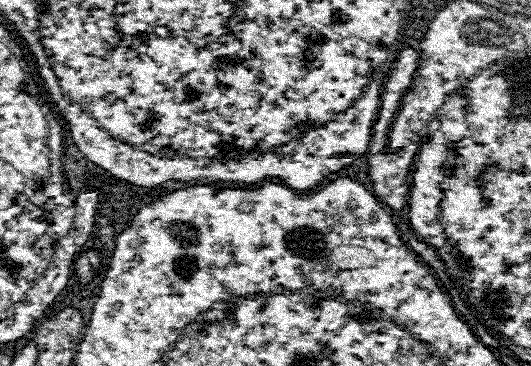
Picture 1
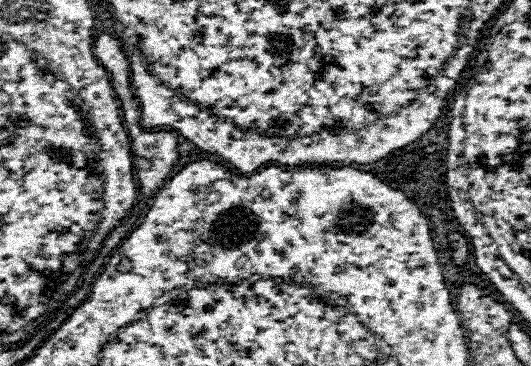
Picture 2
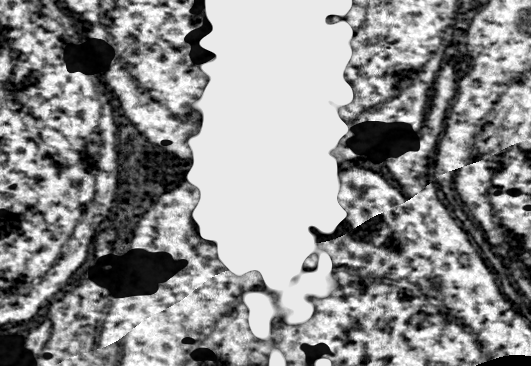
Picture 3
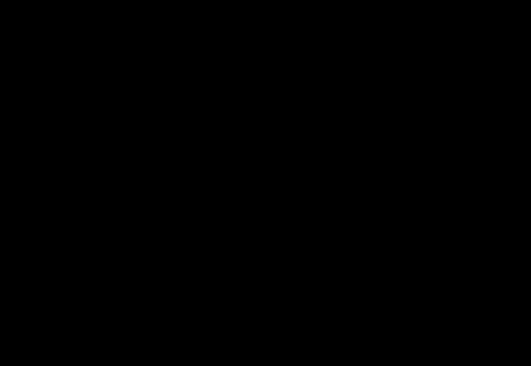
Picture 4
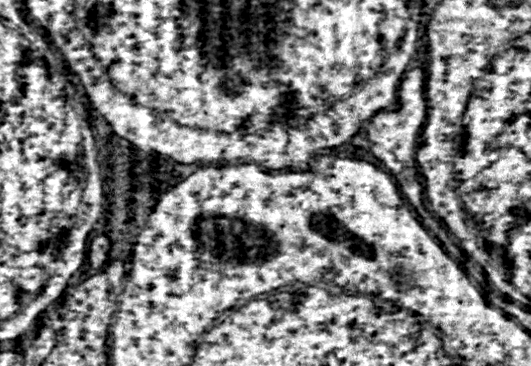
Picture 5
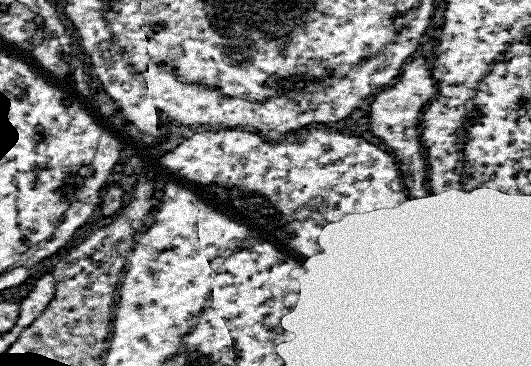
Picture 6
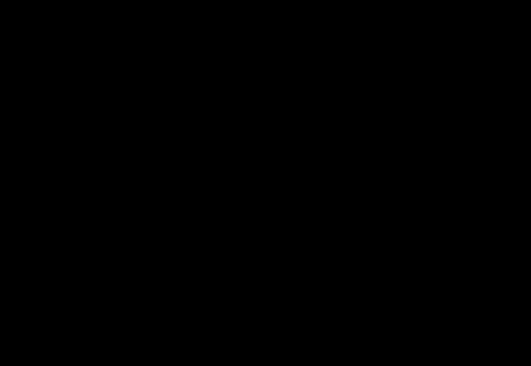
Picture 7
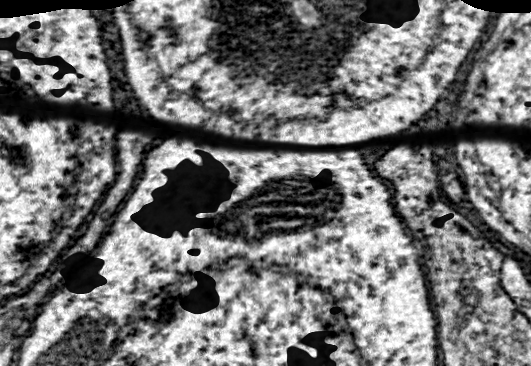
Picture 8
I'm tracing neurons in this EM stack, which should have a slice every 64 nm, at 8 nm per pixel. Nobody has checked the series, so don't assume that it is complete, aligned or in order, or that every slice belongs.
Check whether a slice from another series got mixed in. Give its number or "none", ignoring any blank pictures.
none

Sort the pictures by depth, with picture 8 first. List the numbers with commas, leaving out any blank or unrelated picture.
8, 6, 5, 3, 2, 1

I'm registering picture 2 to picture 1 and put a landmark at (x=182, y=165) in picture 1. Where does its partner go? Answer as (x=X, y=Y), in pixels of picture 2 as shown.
(x=327, y=143)

